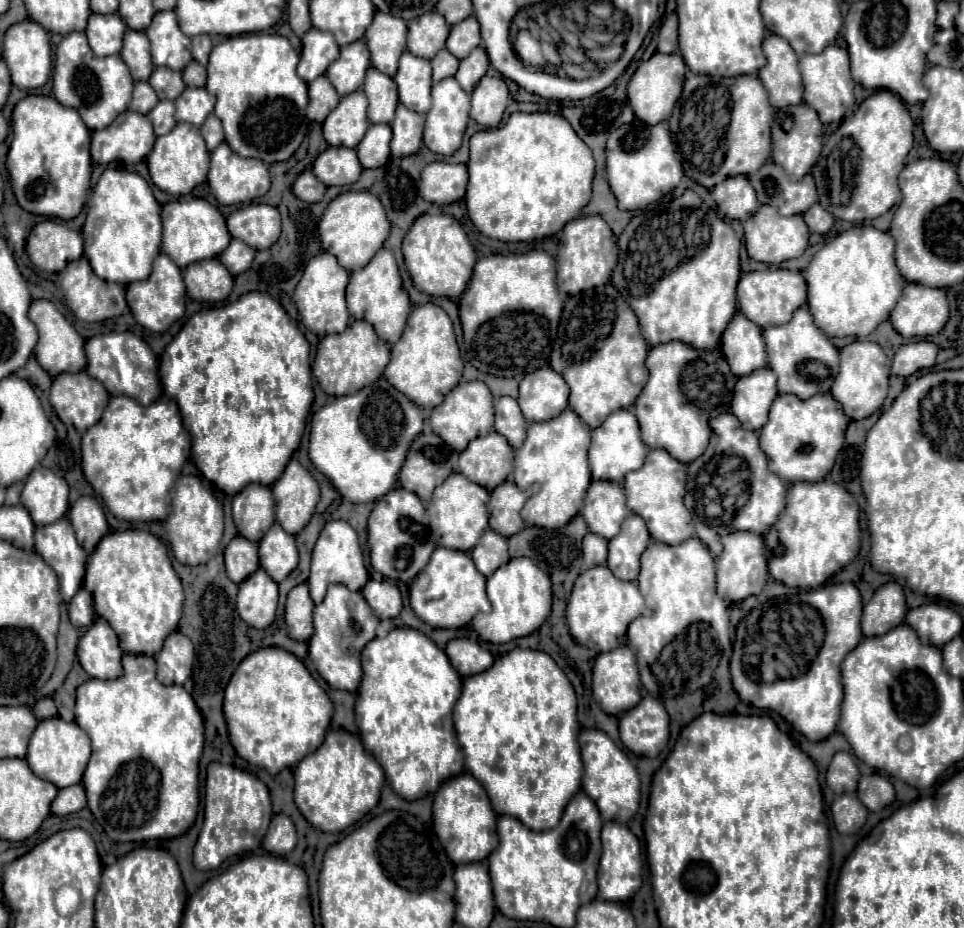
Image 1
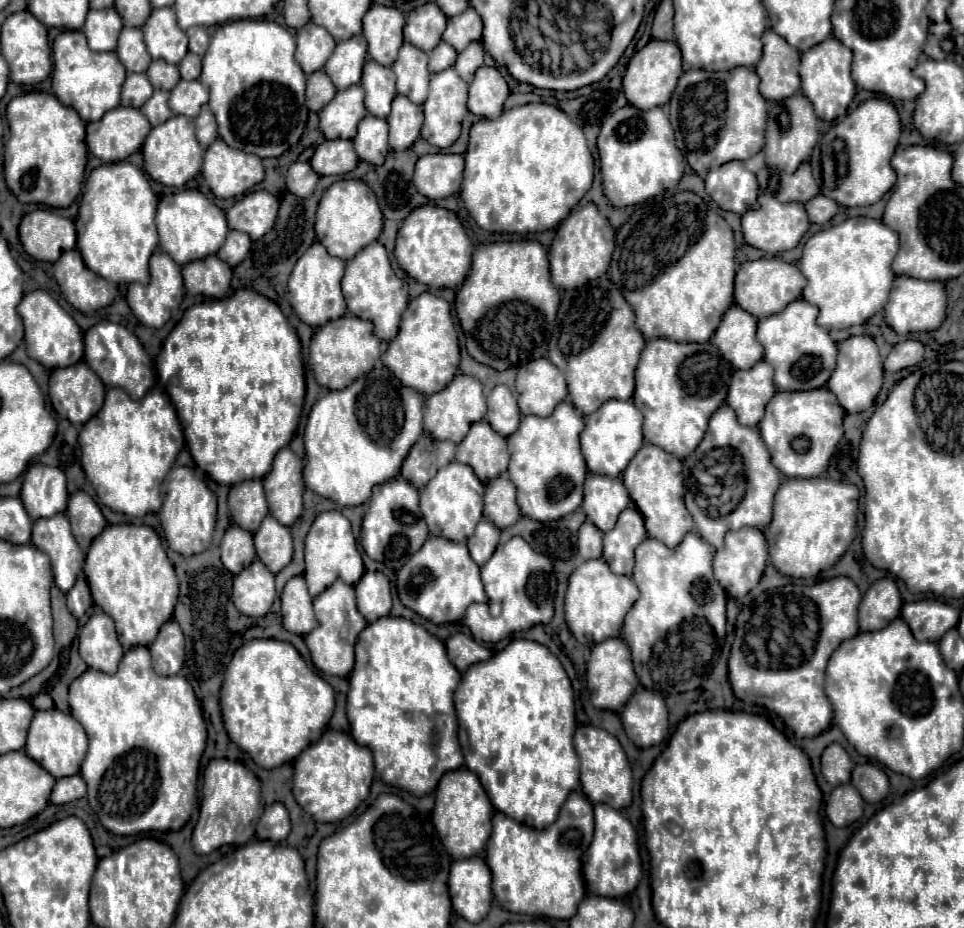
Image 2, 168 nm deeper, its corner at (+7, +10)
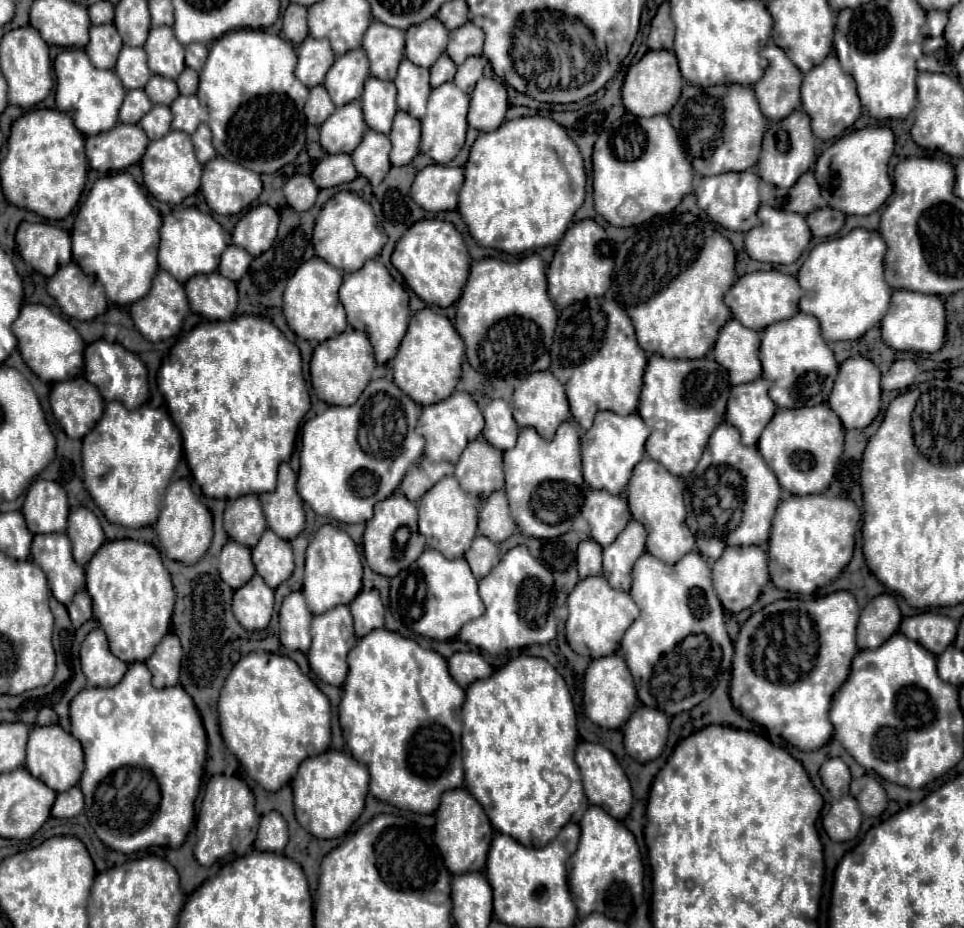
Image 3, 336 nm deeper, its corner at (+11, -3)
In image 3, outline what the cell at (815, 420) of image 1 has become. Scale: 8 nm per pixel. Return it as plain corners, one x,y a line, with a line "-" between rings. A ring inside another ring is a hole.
827,403
801,409
779,409
761,433
757,449
785,491
793,495
823,493
835,477
835,467
843,453
843,435
845,429
841,419

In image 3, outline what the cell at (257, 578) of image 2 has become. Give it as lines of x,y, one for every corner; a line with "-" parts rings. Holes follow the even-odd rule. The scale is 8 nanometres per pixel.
253,575
247,585
235,591
233,595
233,615
245,629
259,631
265,629
273,613
273,589
265,585
259,575

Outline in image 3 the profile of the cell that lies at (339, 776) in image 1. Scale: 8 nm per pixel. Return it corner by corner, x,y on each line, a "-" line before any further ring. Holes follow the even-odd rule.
325,751
303,761
291,781
295,795
295,817
299,825
317,839
341,837
349,825
361,815
369,791
369,771
341,751

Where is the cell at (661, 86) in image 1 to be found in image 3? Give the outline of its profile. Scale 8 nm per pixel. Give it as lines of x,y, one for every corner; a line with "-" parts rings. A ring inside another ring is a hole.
647,51
643,59
629,67
623,83
623,105
637,117
667,115
677,103
683,87
677,57
673,51

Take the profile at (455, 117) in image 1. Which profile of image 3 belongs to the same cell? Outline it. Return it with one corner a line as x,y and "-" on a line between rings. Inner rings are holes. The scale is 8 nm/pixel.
445,83
431,91
427,103
427,117
421,121
421,153
435,159
435,163
449,163
463,147
465,133
467,133
467,109
469,109
469,95
461,93
457,85

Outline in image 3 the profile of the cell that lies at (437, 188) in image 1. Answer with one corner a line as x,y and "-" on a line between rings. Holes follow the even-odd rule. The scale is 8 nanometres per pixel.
427,165
417,173
411,195
425,211
453,211
463,181
463,167

